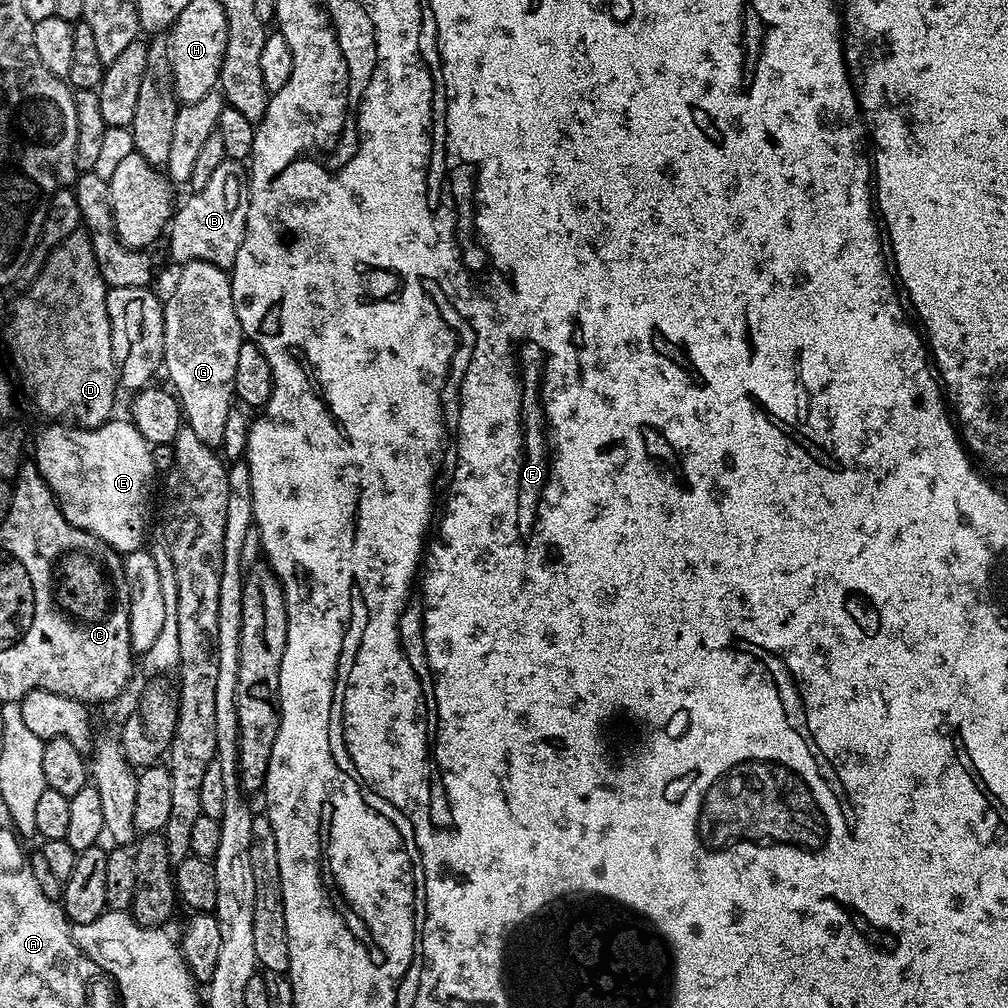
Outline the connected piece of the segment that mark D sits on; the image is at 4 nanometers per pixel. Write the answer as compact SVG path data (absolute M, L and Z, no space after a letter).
M78 230L69 240L59 244L52 252L48 253L48 261L44 264L44 269L37 274L35 282L19 293L16 305L12 308L12 317L8 320L8 352L12 355L12 364L16 367L16 372L20 375L20 380L24 383L24 388L28 391L28 396L32 399L32 404L44 416L52 416L56 422L75 422L85 428L98 428L113 419L112 411L116 408L116 388L118 389L118 352L112 345L112 316L108 306L108 290L105 284L100 266L96 261L95 250L92 248L92 241L88 239L83 231Z

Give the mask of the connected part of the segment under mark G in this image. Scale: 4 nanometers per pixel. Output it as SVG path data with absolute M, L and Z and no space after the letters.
M191 260L180 272L176 292L165 303L164 370L174 384L187 425L202 442L217 449L225 440L226 419L236 400L234 377L244 335L225 269Z

